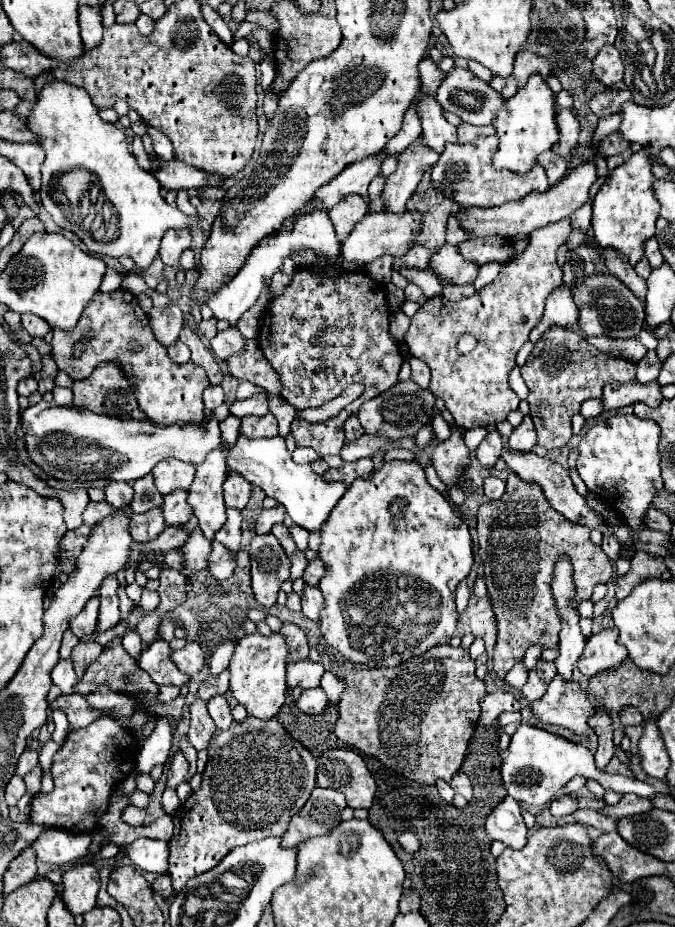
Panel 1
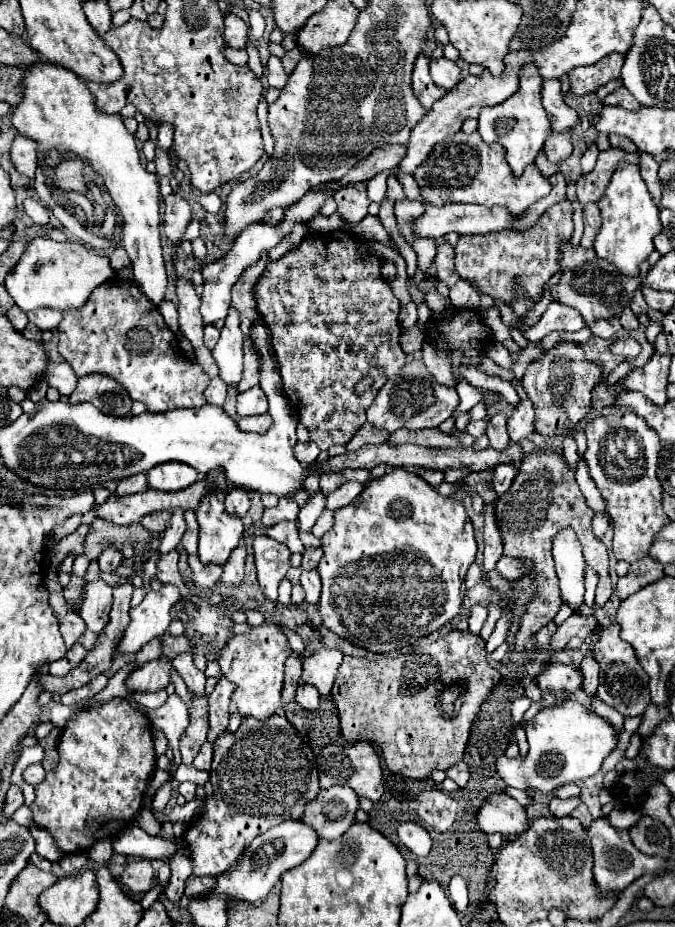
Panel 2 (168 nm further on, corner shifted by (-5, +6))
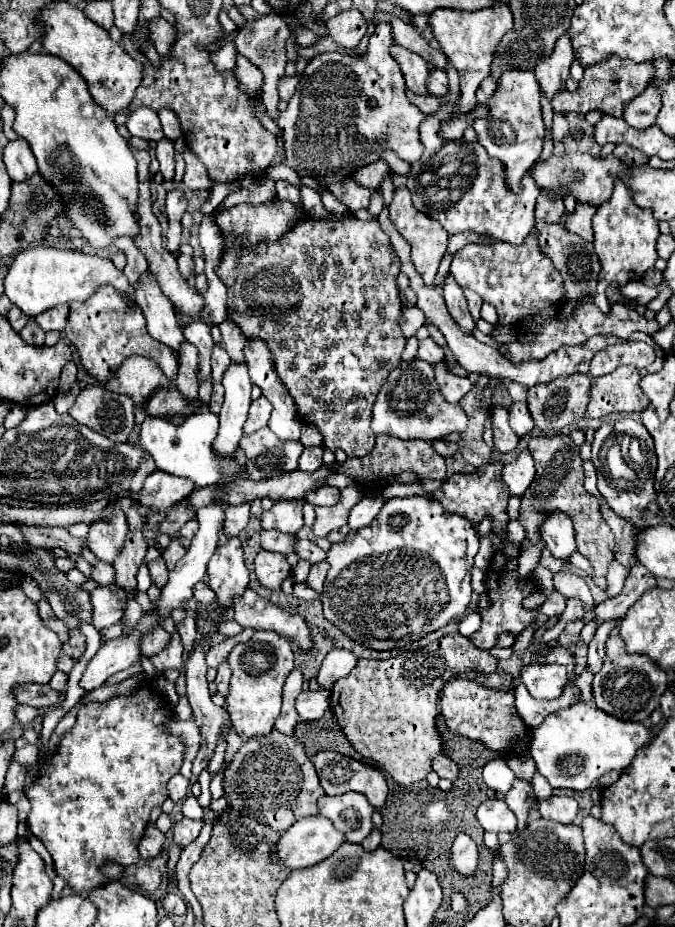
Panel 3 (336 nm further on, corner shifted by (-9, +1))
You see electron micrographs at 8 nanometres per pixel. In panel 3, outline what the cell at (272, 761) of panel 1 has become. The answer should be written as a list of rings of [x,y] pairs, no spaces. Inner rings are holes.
[[[276,728],[268,736],[254,736],[248,742],[244,742],[236,756],[232,758],[232,762],[224,768],[224,798],[228,800],[228,808],[254,816],[260,824],[266,824],[278,832],[284,832],[300,818],[316,816],[318,814],[316,802],[320,796],[324,796],[324,790],[320,786],[312,760],[304,752],[304,746],[298,742],[294,734],[286,736]]]

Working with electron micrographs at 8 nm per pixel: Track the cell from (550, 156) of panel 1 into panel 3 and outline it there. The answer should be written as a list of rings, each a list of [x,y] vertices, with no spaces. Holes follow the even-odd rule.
[[[554,114],[554,126],[552,126],[552,140],[554,142],[562,142],[566,136],[570,134],[568,130],[568,122],[564,114]]]

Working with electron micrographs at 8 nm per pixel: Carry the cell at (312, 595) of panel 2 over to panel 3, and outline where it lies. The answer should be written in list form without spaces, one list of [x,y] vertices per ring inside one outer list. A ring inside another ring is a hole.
[[[320,562],[320,564],[314,564],[310,568],[310,574],[308,574],[308,580],[306,584],[316,590],[318,594],[322,594],[322,584],[324,584],[324,578],[326,578],[326,570],[328,570],[328,564],[326,562]]]

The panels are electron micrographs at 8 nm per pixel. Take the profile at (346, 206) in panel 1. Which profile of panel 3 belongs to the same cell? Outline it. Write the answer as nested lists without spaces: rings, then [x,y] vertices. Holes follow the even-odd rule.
[[[344,178],[342,182],[328,186],[328,190],[342,204],[346,204],[350,212],[356,212],[360,208],[368,208],[368,204],[370,204],[370,190],[364,188],[364,186],[360,186],[360,184],[354,184],[350,178]]]

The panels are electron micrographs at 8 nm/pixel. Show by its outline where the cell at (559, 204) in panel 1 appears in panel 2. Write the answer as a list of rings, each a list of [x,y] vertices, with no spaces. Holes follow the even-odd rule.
[[[452,203],[446,207],[426,205],[426,213],[414,223],[414,231],[420,237],[440,239],[450,231],[458,235],[492,233],[510,229],[516,219],[504,207],[484,207],[484,205],[464,205]]]

